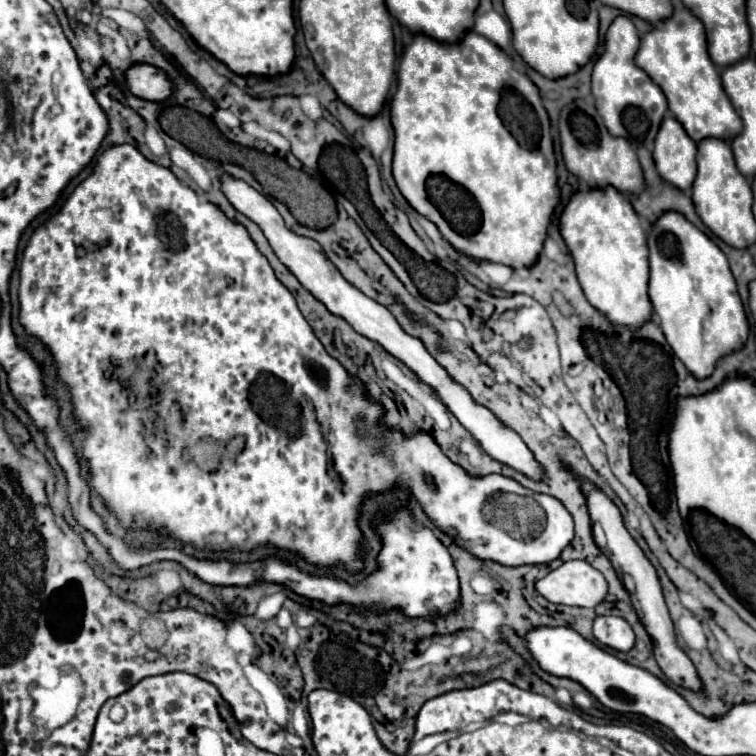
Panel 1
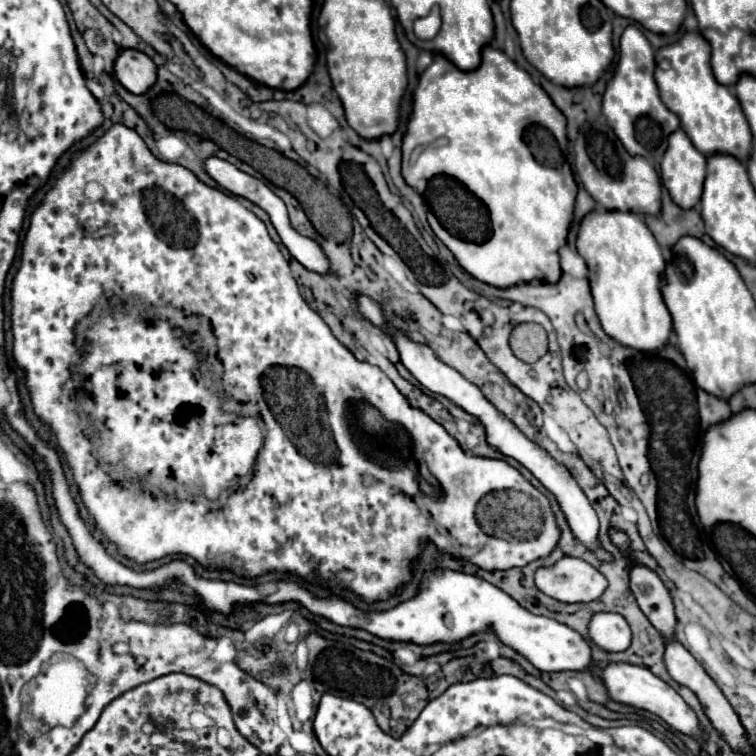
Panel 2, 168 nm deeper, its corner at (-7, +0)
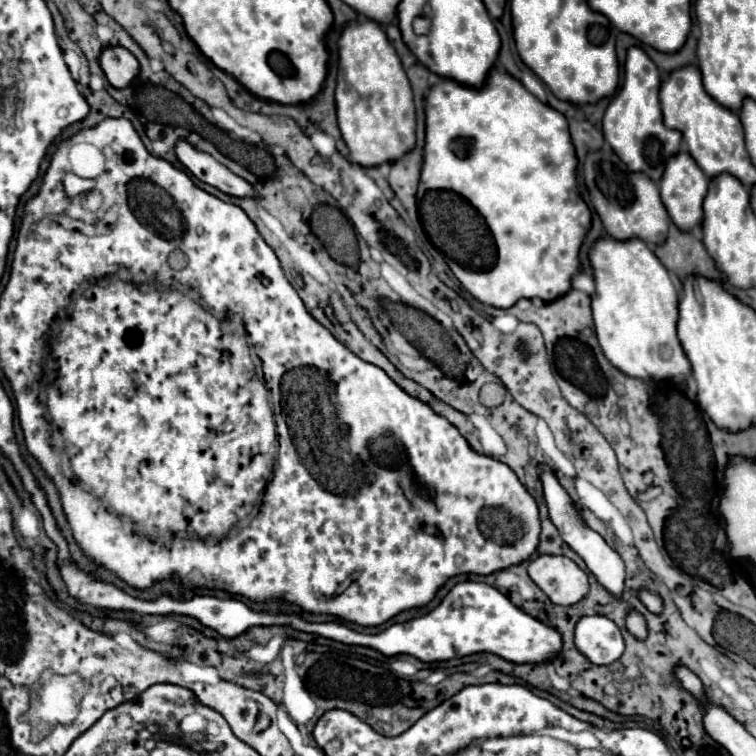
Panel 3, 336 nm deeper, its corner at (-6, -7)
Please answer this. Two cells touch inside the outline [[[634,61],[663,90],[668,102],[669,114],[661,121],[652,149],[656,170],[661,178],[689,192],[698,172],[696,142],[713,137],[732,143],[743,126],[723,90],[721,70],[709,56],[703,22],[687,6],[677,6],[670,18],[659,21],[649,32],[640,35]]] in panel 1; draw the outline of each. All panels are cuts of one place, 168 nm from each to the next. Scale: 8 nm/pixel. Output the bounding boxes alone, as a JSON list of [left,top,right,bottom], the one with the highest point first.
[[634,6,742,143],[652,114,698,191]]

